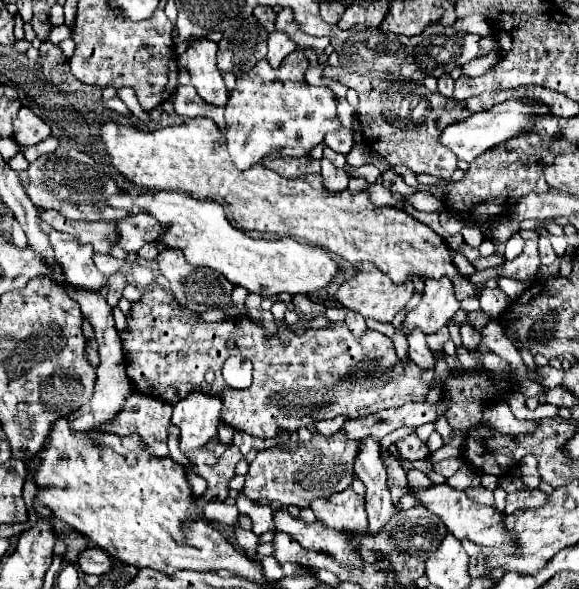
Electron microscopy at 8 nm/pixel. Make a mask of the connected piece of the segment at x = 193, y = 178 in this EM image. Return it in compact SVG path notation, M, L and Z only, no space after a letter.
M191 118L179 126L167 126L161 130L153 130L153 132L145 132L135 126L125 126L119 122L103 122L99 136L105 144L111 164L127 180L135 182L137 186L145 186L149 190L189 192L199 200L219 202L225 208L225 212L235 220L237 228L241 228L241 230L259 230L259 232L299 238L305 244L321 246L323 250L345 258L353 266L371 262L383 274L387 274L395 284L401 284L413 276L421 276L421 278L447 276L447 278L453 278L459 300L475 294L475 286L467 278L461 278L457 268L453 266L451 254L447 252L443 238L439 234L435 234L429 226L413 220L413 216L409 216L401 208L375 206L369 200L367 192L359 192L353 196L349 190L343 190L341 194L333 194L323 186L323 182L319 180L317 174L309 174L309 176L301 176L301 178L283 178L265 166L237 170L227 154L225 134L217 128L217 124L211 118Z

